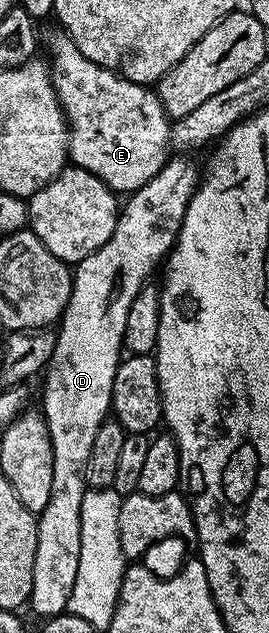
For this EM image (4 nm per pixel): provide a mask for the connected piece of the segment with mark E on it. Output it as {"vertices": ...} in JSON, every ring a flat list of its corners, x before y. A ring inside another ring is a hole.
{"vertices":[[52,26,44,36,42,33,41,44,42,47,43,44,47,47,48,54,46,53,46,55,49,57,51,81,55,87,59,105,63,108,63,114,68,126,67,154,70,163,74,165,74,167,89,170,89,174,93,174,99,178,101,182,105,182,105,186,109,186,112,192,116,194,130,194,137,191,141,186,145,186,145,182,149,182,149,178,153,178,157,175,169,159,169,141,171,139,172,121,169,119,165,109,163,109,162,102,159,101,158,91,148,90,144,85,129,82,125,77,117,75,113,70,97,66,97,62,89,62,89,58,85,58,85,54,81,54,81,50,77,50,77,46,73,46,73,38,69,38,69,34,64,28]]}

